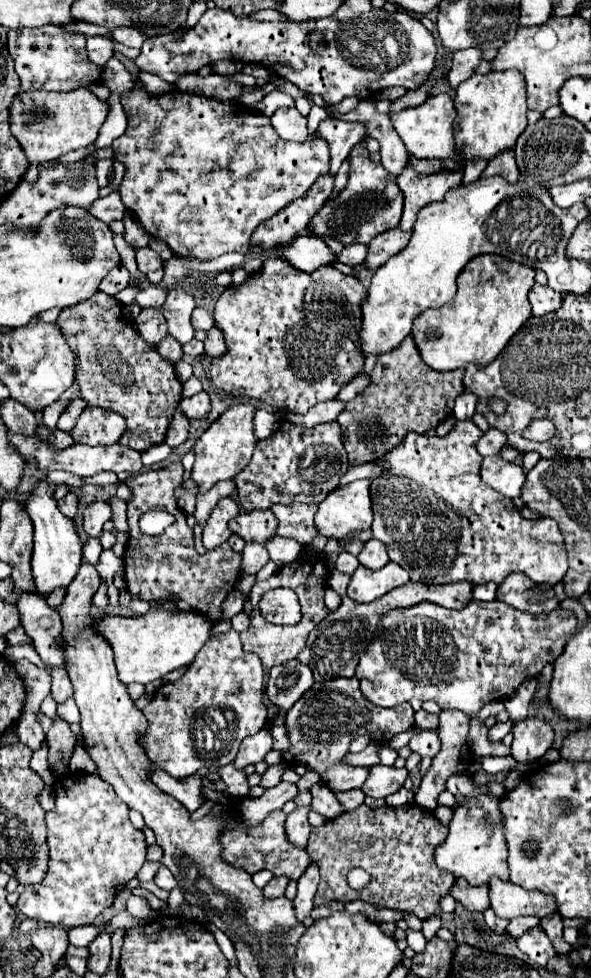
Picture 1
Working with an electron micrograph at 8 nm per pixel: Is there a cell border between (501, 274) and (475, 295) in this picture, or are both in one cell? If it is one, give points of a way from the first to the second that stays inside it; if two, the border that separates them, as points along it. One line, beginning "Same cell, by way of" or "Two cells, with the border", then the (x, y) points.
Same cell, by way of (490, 272)

